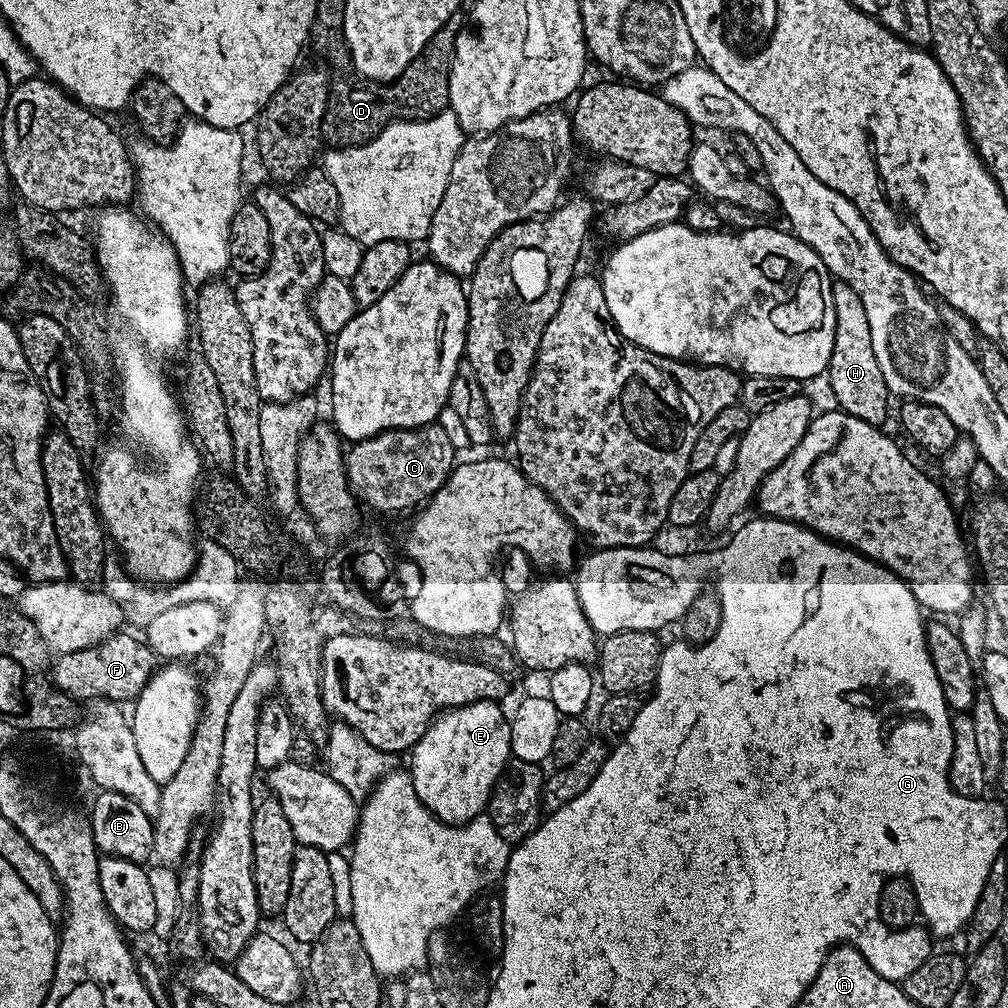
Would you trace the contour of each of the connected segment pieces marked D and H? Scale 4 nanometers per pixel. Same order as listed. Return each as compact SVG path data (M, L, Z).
M454 15L440 27L438 34L402 70L398 78L389 80L386 84L377 84L375 80L365 80L359 75L340 76L331 81L331 91L328 93L328 109L324 115L324 132L332 132L332 144L336 146L355 146L365 144L367 140L373 140L378 133L388 124L395 124L398 120L429 120L438 115L439 112L448 108L448 91L450 90L450 70L452 69L452 53L456 51L456 35L462 27L462 20L459 15Z
M833 279L832 297L834 298L834 350L830 354L830 362L826 373L826 381L832 387L832 396L837 400L839 411L858 418L867 424L883 425L888 416L888 400L890 393L886 386L886 378L882 378L882 370L878 366L878 358L874 358L874 346L870 342L870 321L866 319L866 310L862 306L862 298L858 298L854 286Z

